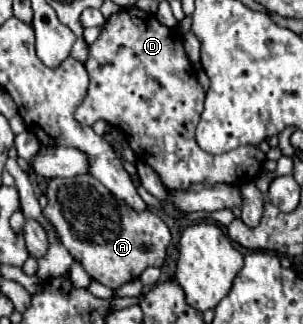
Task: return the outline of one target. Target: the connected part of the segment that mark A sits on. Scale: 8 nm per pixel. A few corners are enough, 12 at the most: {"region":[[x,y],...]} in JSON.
{"region":[[93,175],[51,179],[43,217],[101,285],[163,265],[169,227]]}

